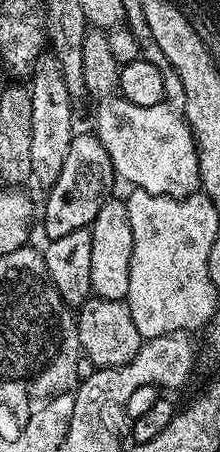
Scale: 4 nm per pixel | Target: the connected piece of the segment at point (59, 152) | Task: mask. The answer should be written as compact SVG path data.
M52 53L42 54L37 60L27 86L31 91L31 173L36 182L42 183L42 188L48 189L55 185L55 181L59 181L63 161L67 161L67 149L71 149L75 134L75 100L69 96L67 81L61 72L61 63Z

